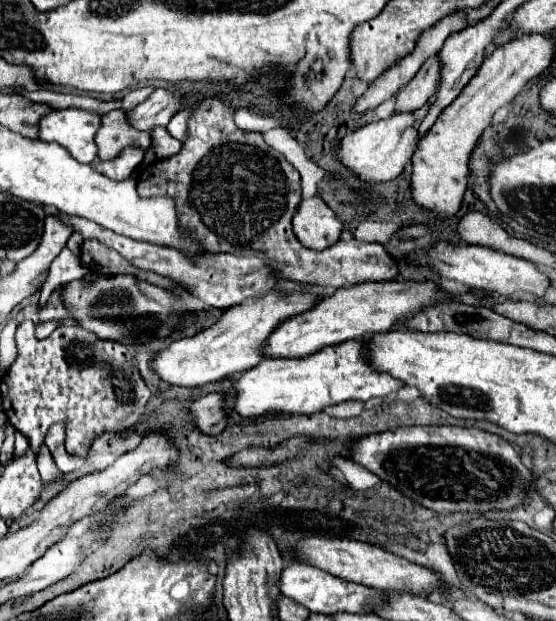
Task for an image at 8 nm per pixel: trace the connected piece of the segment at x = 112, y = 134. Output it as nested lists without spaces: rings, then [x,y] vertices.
[[[111,111],[103,115],[103,127],[99,127],[95,141],[99,147],[99,159],[111,161],[127,147],[147,149],[151,145],[151,135],[127,127],[127,123],[123,123],[123,111]]]

